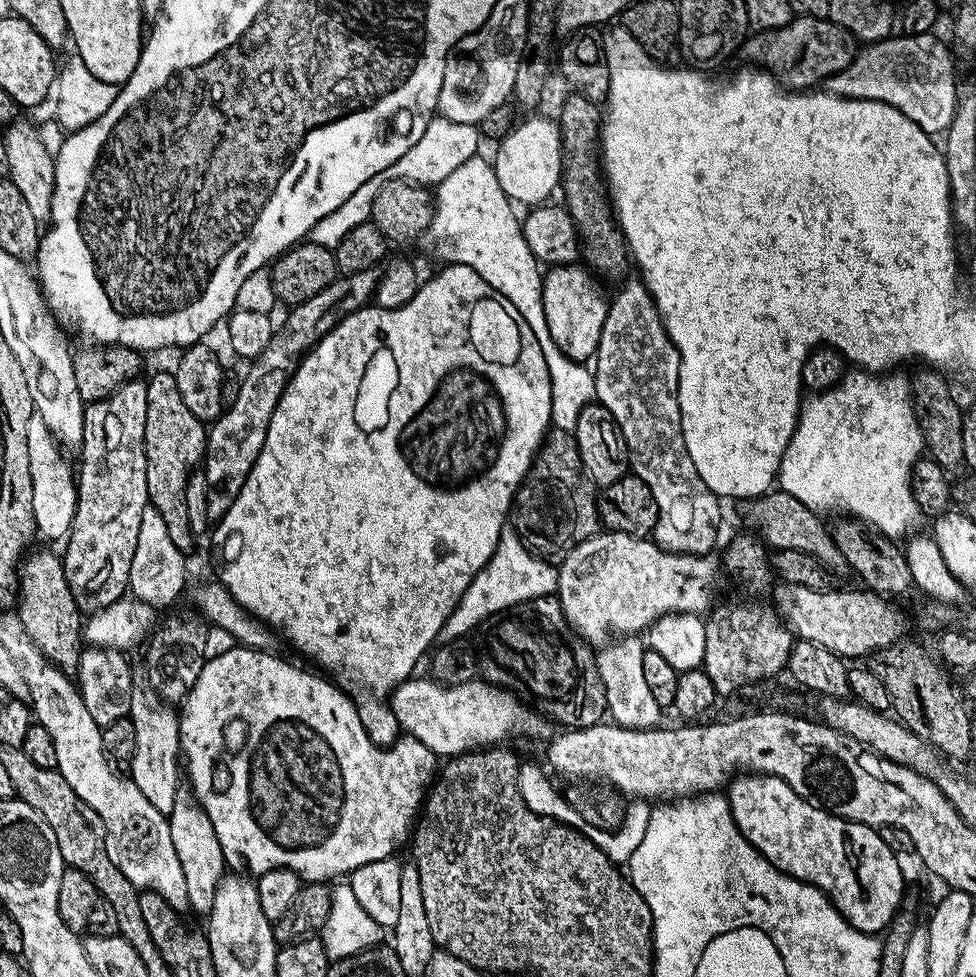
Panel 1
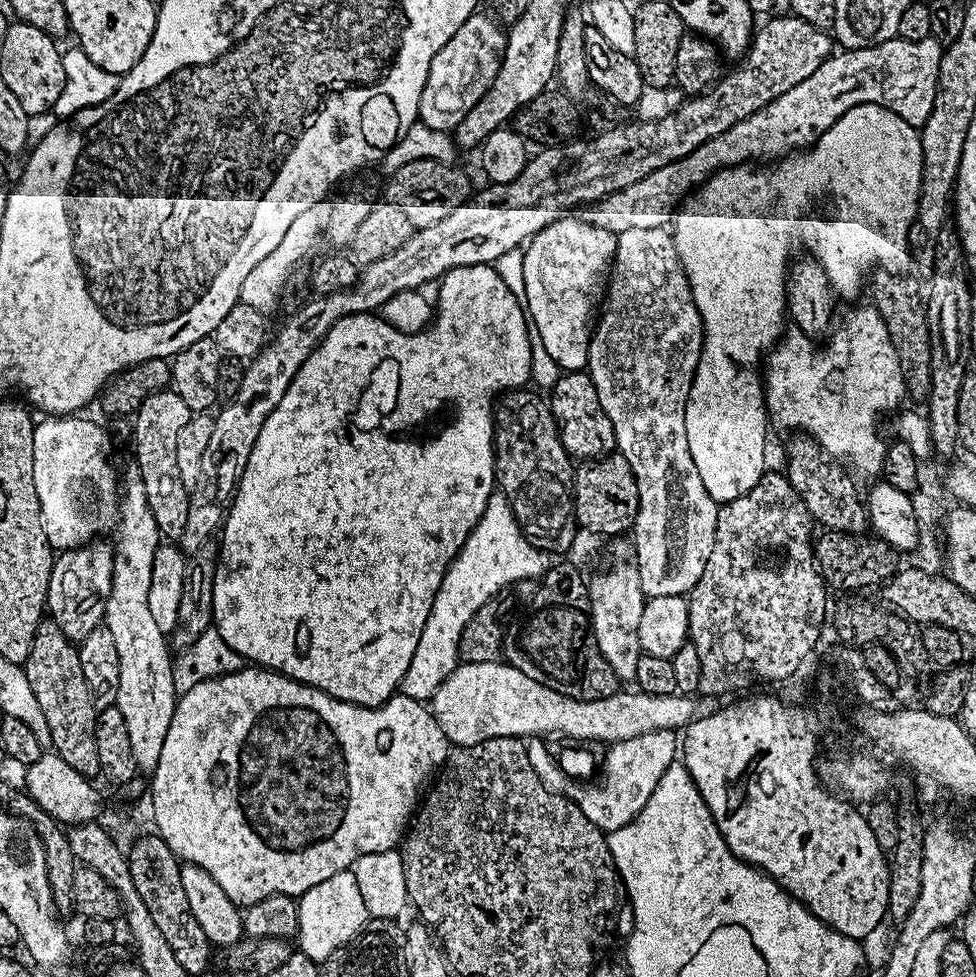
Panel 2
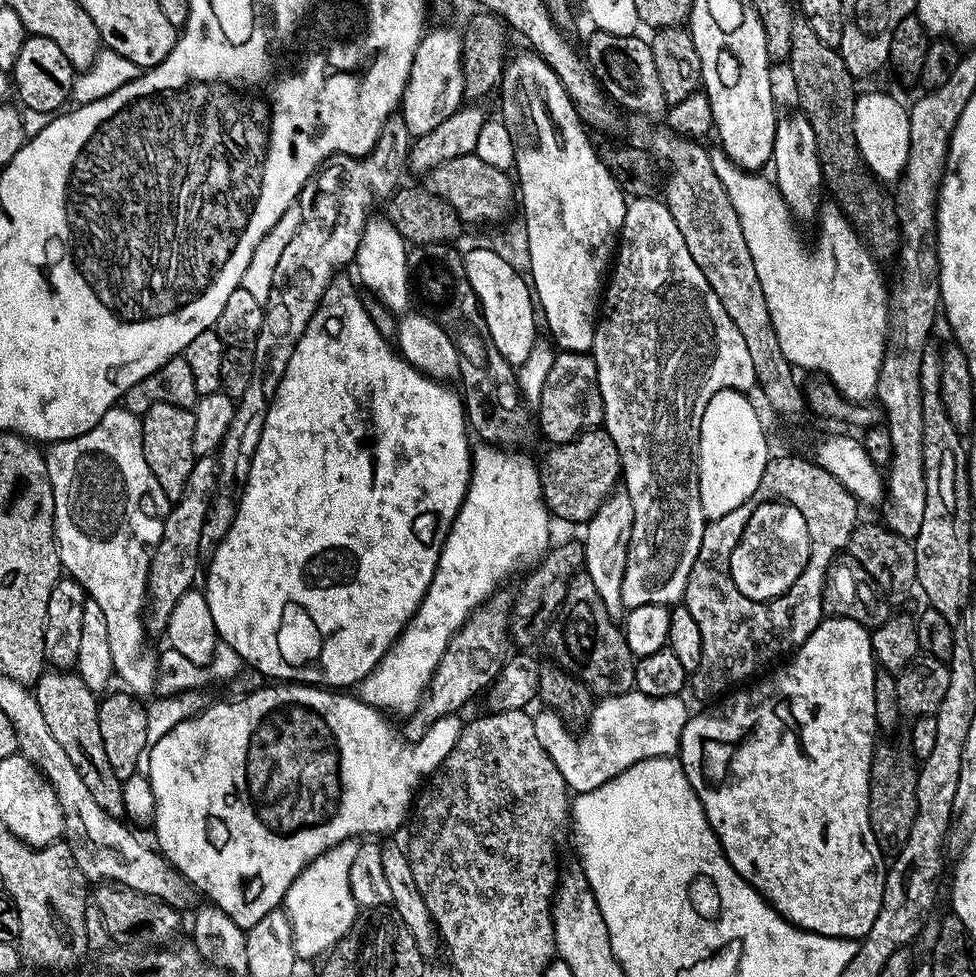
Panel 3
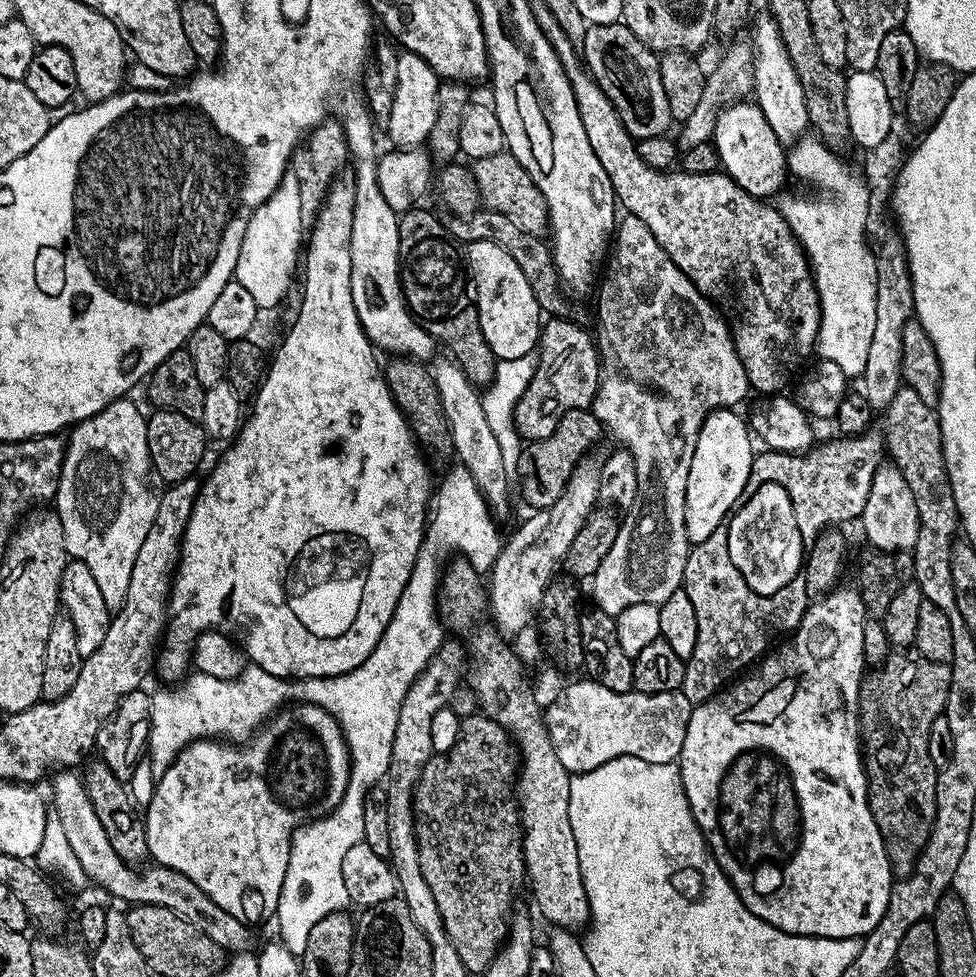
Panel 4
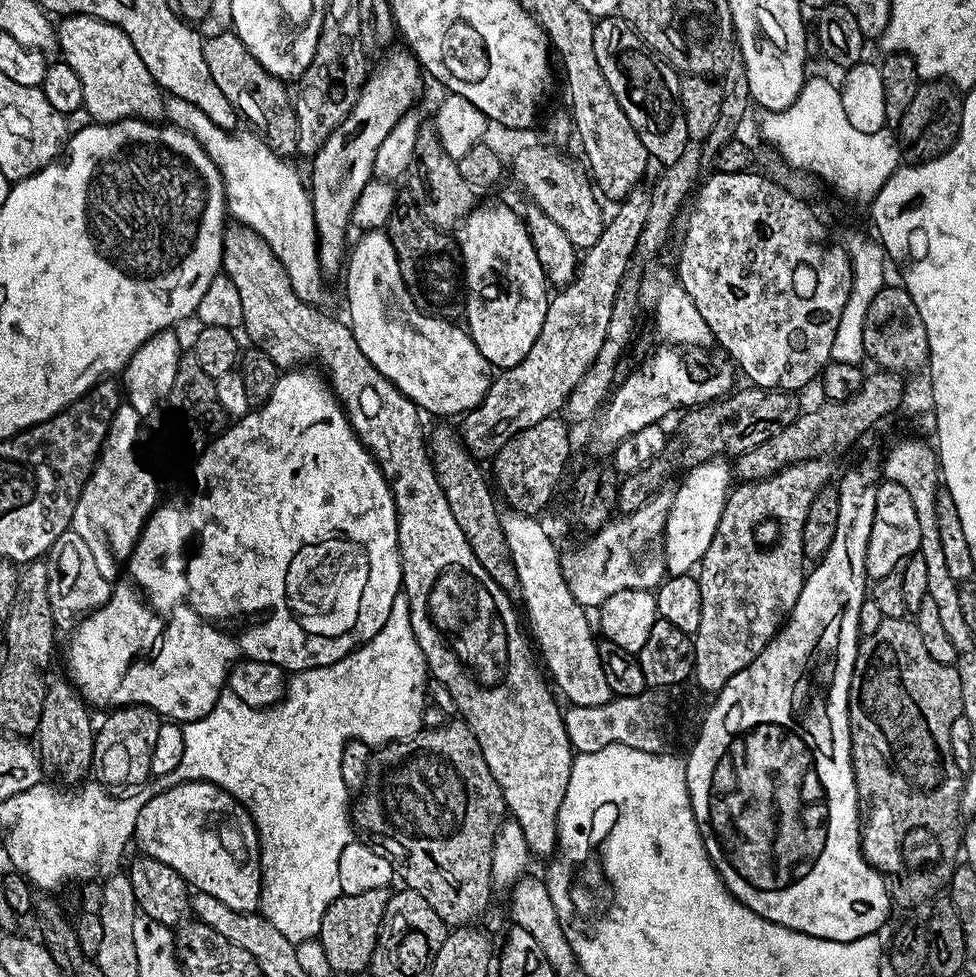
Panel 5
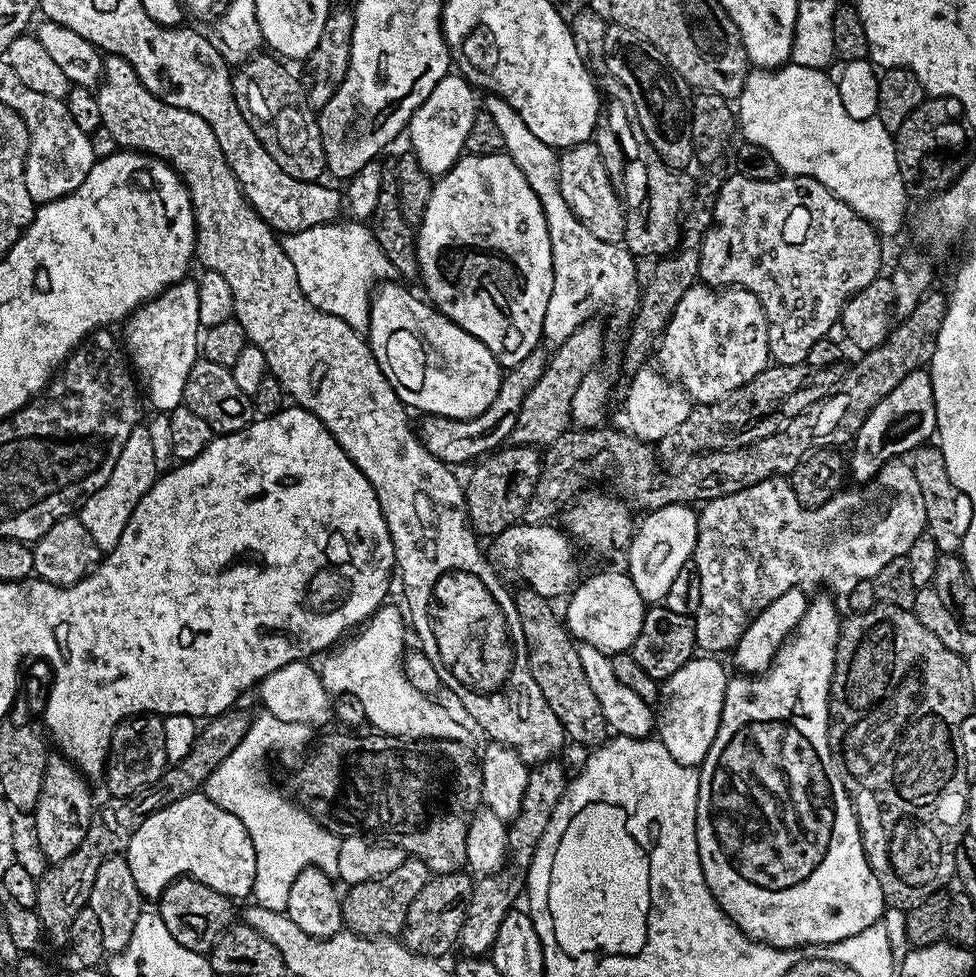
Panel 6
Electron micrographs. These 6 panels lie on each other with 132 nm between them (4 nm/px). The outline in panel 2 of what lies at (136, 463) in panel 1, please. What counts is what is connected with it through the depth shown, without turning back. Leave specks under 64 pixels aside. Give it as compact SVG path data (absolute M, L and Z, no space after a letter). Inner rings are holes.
M89 542L61 551L52 562L46 612L73 642L85 640L90 630L104 624L106 606L112 597L112 579L116 573L114 548L111 543L100 543Z

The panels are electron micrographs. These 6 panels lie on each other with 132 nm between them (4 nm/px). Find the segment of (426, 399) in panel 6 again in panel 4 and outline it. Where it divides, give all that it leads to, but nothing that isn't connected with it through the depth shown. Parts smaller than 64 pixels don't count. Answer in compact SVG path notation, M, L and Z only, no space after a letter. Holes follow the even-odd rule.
M356 98L352 108L342 116L345 138L348 140L348 151L351 163L356 163L354 175L354 226L350 238L350 286L354 298L354 310L369 340L377 349L385 348L388 354L411 356L421 362L434 349L434 341L423 324L408 311L404 303L404 291L400 289L400 222L394 218L391 206L382 198L378 186L376 162L376 137L372 116L363 99Z

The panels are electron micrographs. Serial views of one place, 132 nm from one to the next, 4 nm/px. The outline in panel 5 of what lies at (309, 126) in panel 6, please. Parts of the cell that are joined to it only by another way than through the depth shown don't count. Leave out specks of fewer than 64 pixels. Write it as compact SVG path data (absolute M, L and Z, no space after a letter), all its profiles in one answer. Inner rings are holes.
M229 30L217 37L204 40L204 57L206 66L210 66L210 74L218 90L226 94L229 100L236 105L239 115L249 120L251 127L278 155L288 158L297 151L299 132L298 118L294 107L293 97L286 89L285 81L272 76L248 52L248 47L236 37L235 31Z

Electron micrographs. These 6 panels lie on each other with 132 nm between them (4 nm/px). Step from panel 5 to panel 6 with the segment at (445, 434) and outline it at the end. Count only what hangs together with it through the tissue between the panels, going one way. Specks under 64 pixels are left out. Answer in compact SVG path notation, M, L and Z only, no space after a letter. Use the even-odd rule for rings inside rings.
M527 586L521 589L521 592L517 591L514 596L516 609L528 647L530 674L534 682L538 682L538 690L542 690L542 698L546 698L546 706L554 710L558 722L562 722L565 737L571 743L572 740L576 744L592 744L588 746L605 743L610 729L603 718L598 698L587 682L578 647L570 639L563 619L552 609L553 601L549 597L538 594Z

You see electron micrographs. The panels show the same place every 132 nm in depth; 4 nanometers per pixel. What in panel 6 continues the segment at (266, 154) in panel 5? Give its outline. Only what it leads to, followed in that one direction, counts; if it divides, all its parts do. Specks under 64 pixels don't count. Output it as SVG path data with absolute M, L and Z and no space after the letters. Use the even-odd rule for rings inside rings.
M340 223L319 224L310 230L285 235L282 243L290 262L294 262L298 286L305 298L318 306L318 310L342 318L351 328L364 330L368 327L370 297L374 289L378 282L387 281L394 271L390 258L382 254L382 246L378 246L367 223Z

